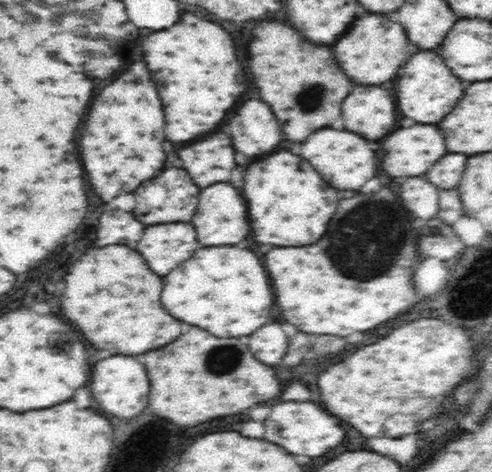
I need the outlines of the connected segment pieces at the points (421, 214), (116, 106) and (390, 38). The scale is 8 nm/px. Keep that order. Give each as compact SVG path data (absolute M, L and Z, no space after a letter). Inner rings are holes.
M425 176L406 178L400 188L400 198L404 206L416 218L434 218L439 212L440 189Z
M134 62L128 66L126 72L122 72L112 84L102 88L92 106L88 108L88 114L80 126L80 152L82 152L82 164L88 174L90 184L94 186L96 194L104 200L110 202L120 190L136 190L140 182L154 178L162 168L164 168L164 148L162 142L164 138L164 112L162 104L158 98L158 90L148 74L148 68L144 62Z
M366 14L356 20L350 32L336 42L334 54L346 76L358 84L382 84L398 74L398 68L408 58L408 37L402 24L388 20L384 14Z

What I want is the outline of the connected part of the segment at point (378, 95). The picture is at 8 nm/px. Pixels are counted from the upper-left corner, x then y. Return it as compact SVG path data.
M354 86L342 102L344 128L368 140L380 140L396 124L394 94L382 86Z

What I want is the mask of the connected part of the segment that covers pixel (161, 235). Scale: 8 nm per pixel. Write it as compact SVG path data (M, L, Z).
M156 224L148 226L136 250L148 260L148 266L164 276L180 262L188 260L200 248L194 226L188 224Z

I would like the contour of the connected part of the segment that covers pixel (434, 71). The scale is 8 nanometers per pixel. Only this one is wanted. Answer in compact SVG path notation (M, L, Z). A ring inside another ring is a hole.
M434 50L416 52L404 64L404 76L396 82L398 110L408 118L418 120L420 124L438 124L446 114L454 110L458 100L464 96L466 86L470 84L462 84L462 80L450 72L450 68Z

